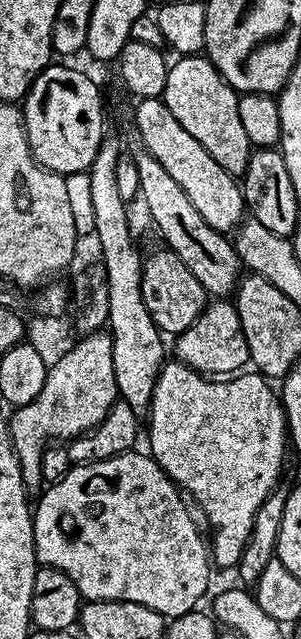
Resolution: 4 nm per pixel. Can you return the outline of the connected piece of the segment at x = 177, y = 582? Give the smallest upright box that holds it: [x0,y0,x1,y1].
[33,450,213,620]

